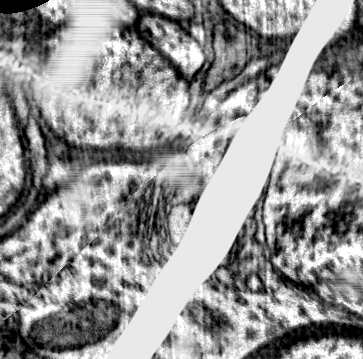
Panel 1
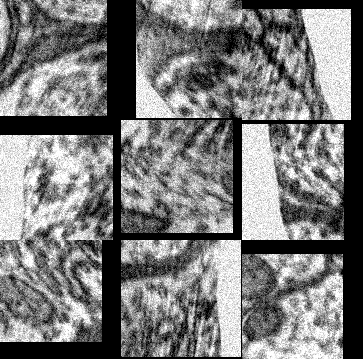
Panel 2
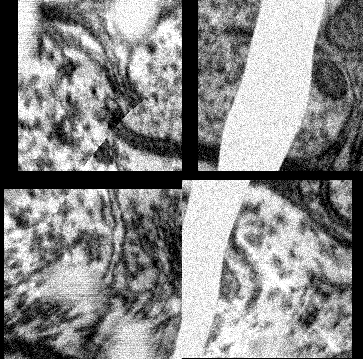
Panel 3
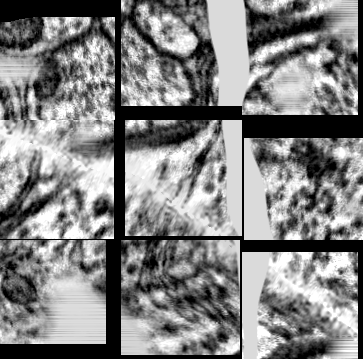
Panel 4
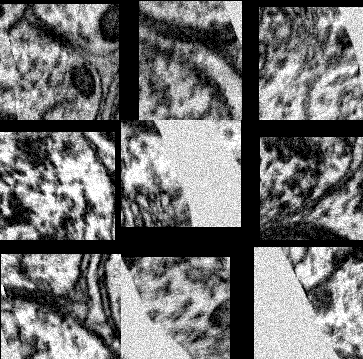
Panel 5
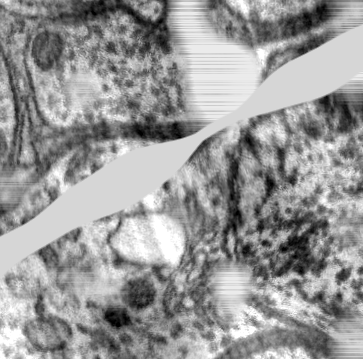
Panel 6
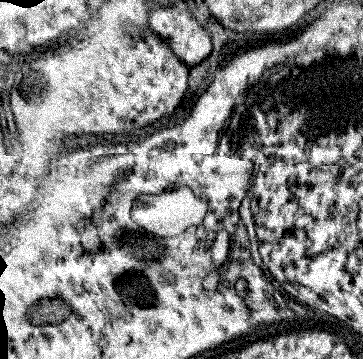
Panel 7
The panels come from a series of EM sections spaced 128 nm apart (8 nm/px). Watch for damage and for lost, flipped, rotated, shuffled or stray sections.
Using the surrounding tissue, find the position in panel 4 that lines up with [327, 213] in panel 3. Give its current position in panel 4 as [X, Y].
[27, 203]

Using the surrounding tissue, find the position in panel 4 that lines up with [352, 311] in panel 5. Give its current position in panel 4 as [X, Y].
[134, 76]

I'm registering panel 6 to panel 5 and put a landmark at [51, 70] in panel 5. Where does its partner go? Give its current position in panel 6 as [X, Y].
[91, 47]

